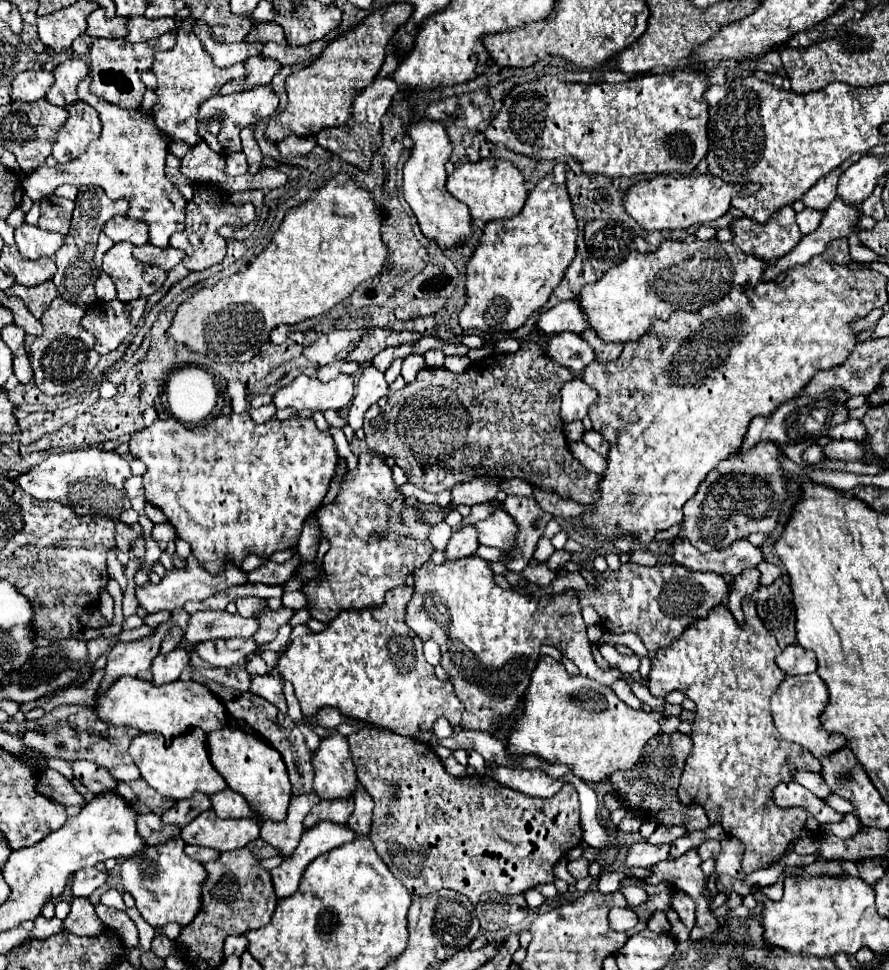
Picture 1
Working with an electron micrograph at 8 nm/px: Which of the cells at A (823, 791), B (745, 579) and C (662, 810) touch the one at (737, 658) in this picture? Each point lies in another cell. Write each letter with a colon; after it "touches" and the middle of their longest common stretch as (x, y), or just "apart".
A: touches (804, 770)
B: touches (742, 612)
C: touches (679, 782)

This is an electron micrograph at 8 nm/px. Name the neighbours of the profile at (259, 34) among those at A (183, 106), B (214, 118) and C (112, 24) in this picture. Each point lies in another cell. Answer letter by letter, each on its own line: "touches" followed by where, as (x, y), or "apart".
A: apart
B: apart
C: apart

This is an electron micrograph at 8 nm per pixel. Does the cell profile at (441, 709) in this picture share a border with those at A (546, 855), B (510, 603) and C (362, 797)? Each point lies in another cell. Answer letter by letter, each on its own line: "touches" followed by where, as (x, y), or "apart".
A: touches (389, 729)
B: touches (459, 700)
C: apart

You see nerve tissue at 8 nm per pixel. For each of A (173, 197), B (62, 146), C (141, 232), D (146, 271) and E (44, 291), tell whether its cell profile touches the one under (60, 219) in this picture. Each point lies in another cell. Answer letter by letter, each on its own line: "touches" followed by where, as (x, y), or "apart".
A: touches (45, 197)
B: apart
C: apart
D: apart
E: apart

